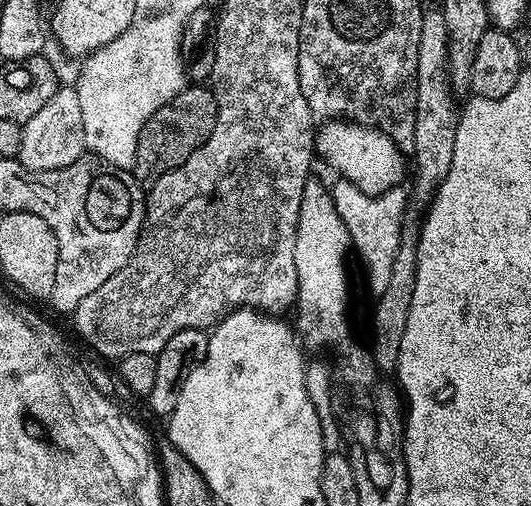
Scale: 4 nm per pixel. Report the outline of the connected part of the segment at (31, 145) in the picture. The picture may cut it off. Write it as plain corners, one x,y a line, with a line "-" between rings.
60,86
45,106
23,124
23,144
18,161
34,171
52,171
73,165
73,161
84,158
86,151
85,129
81,125
81,97
77,97
74,86

